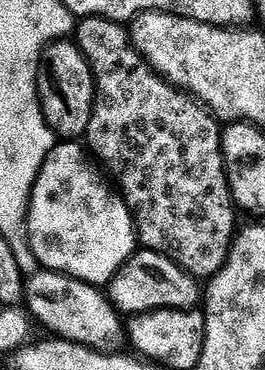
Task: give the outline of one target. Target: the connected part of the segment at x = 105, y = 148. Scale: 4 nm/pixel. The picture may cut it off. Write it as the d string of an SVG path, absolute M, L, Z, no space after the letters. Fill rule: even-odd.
M89 16L78 21L73 36L95 79L95 109L93 118L89 118L85 144L107 163L106 171L112 177L119 176L117 188L131 209L138 243L146 251L160 252L162 256L169 257L193 277L216 276L226 267L237 235L237 209L223 168L220 121L194 96L174 88L157 75L135 51L128 29L120 21Z

